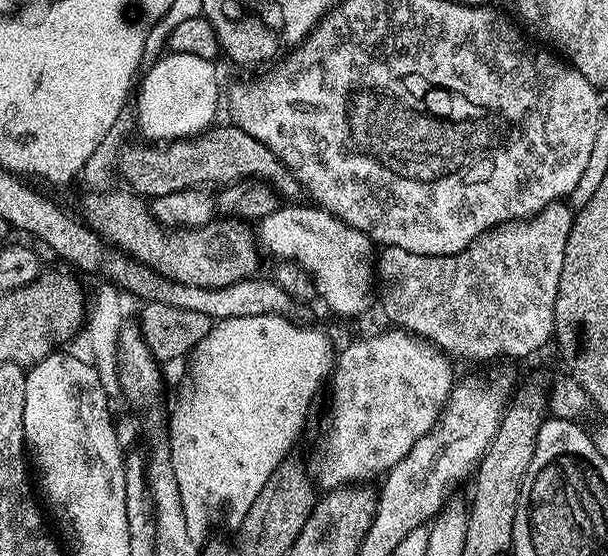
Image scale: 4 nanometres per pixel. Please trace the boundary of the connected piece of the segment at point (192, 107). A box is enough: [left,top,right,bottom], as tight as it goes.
[137,53,218,143]

